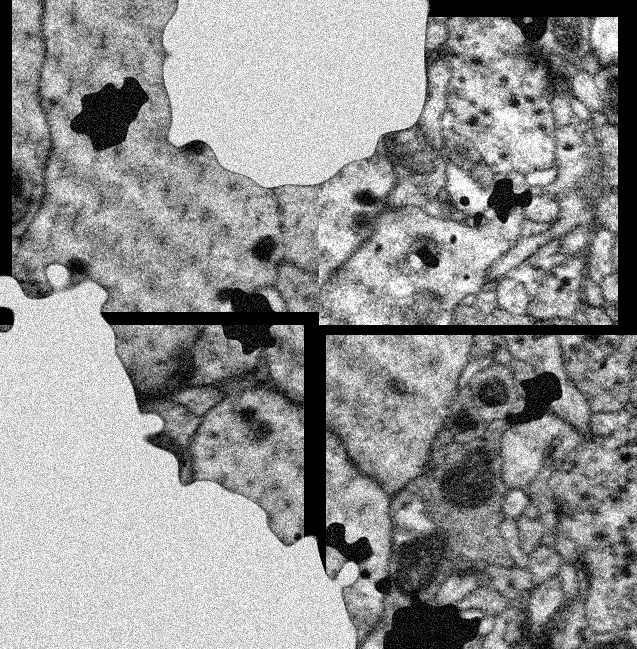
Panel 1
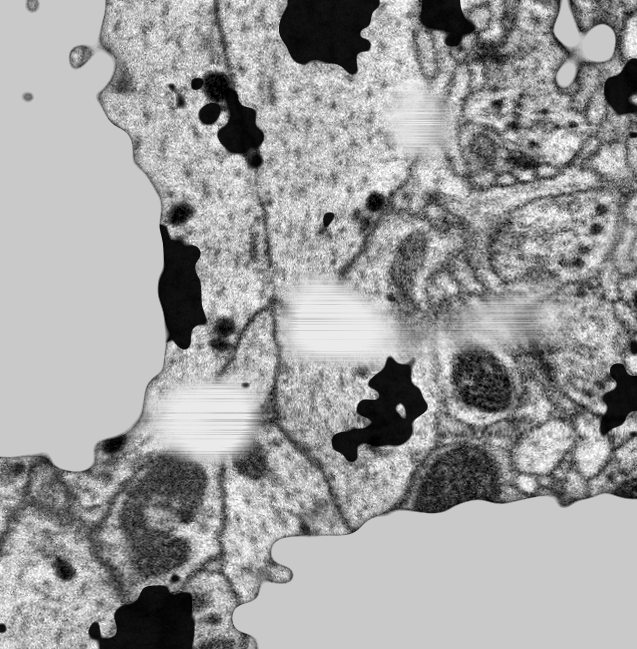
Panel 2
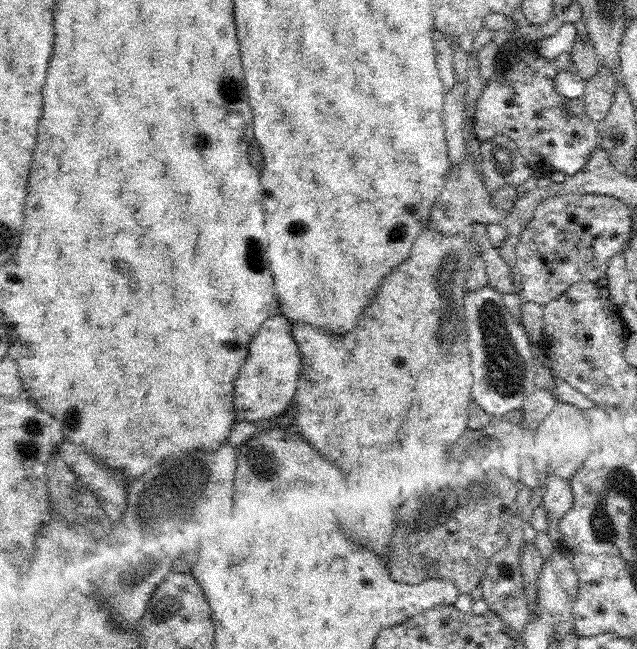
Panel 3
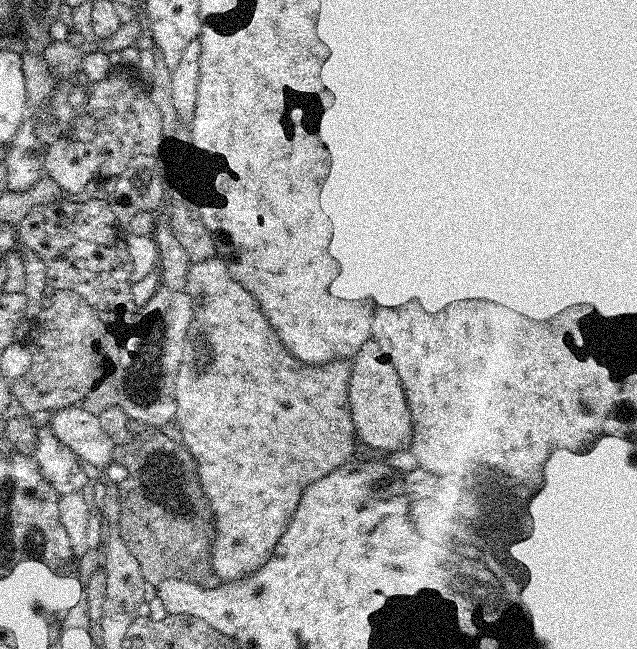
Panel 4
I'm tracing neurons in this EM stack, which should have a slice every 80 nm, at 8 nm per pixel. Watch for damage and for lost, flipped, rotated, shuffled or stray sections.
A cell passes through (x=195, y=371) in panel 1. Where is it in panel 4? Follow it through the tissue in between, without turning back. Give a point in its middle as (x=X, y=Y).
(x=381, y=419)

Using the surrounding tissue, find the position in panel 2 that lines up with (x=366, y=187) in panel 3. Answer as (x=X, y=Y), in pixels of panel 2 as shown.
(x=340, y=180)

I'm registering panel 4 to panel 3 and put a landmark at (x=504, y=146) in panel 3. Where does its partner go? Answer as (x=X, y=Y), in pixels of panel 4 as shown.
(x=138, y=159)

